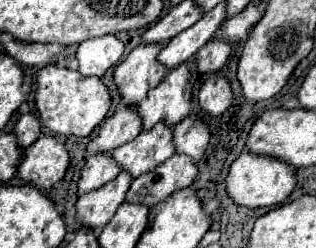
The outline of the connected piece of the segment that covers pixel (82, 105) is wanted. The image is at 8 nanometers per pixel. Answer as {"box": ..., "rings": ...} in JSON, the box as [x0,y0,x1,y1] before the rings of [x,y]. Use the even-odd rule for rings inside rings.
{"box":[35,64,111,136],"rings":[[[53,64],[45,66],[37,72],[35,86],[35,108],[39,110],[39,120],[55,134],[89,136],[91,130],[107,116],[111,106],[107,86],[99,78],[81,76],[79,70],[69,70]]]}

